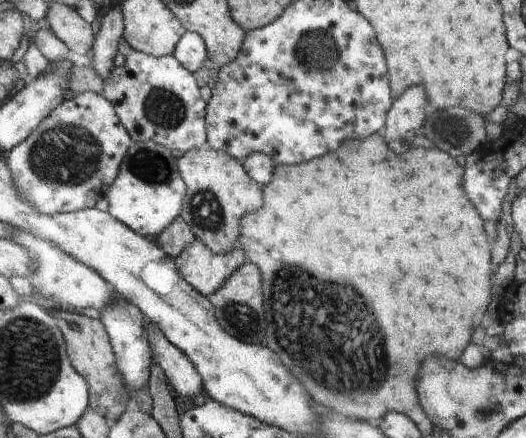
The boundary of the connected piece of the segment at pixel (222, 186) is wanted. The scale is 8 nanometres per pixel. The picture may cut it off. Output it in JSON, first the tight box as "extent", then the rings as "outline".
{"extent":[179,147,264,253],"outline":[[[211,147],[188,150],[180,157],[179,163],[181,176],[185,178],[185,182],[189,182],[189,198],[185,198],[185,210],[181,210],[180,217],[191,227],[195,239],[204,242],[214,253],[231,252],[238,245],[239,219],[264,206],[264,198],[261,198],[257,182],[244,169],[243,162]]]}

